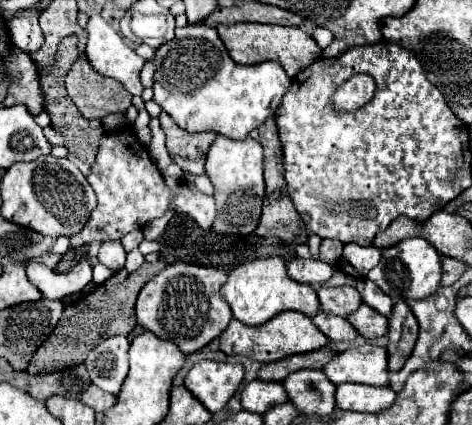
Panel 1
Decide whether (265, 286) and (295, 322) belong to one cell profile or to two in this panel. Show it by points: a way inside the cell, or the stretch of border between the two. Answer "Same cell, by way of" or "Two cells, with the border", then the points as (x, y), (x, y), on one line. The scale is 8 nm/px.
Two cells, with the border (233, 318), (241, 323), (245, 323), (245, 325), (257, 326), (266, 323), (269, 319), (283, 311), (300, 311), (311, 317)

